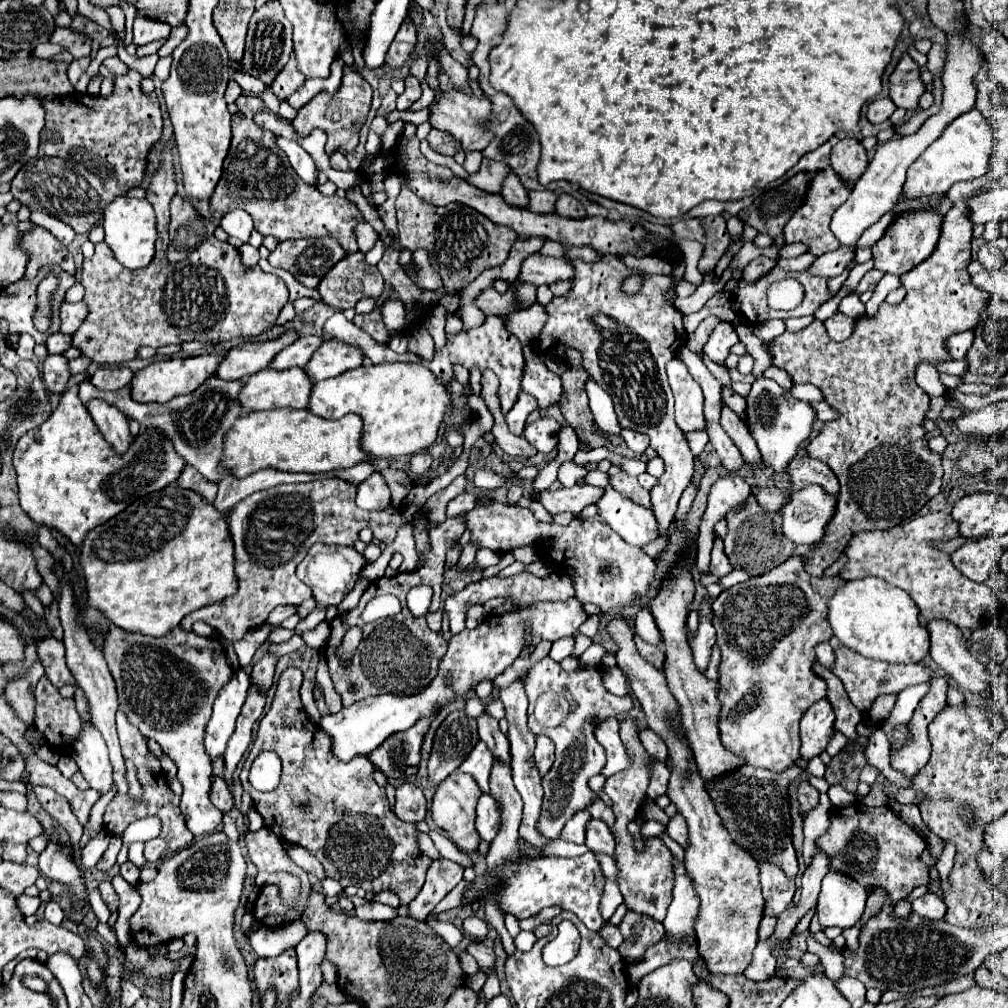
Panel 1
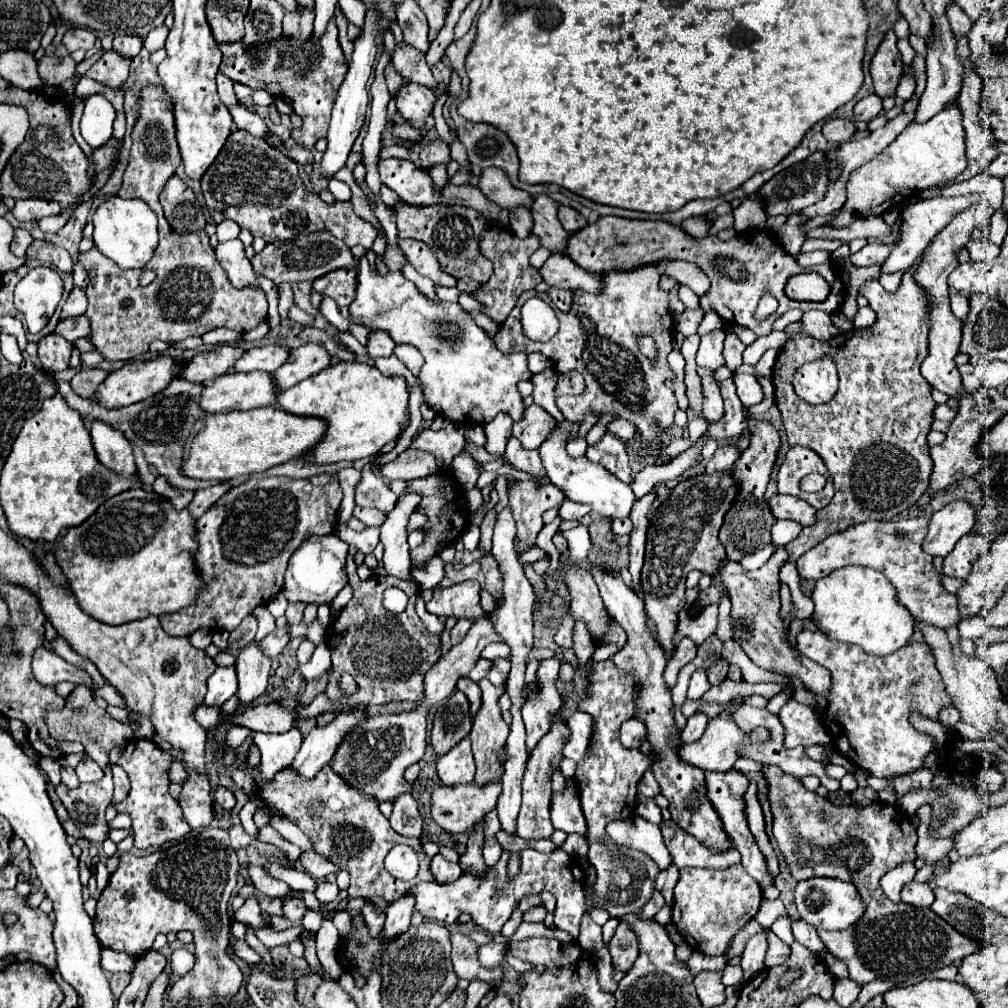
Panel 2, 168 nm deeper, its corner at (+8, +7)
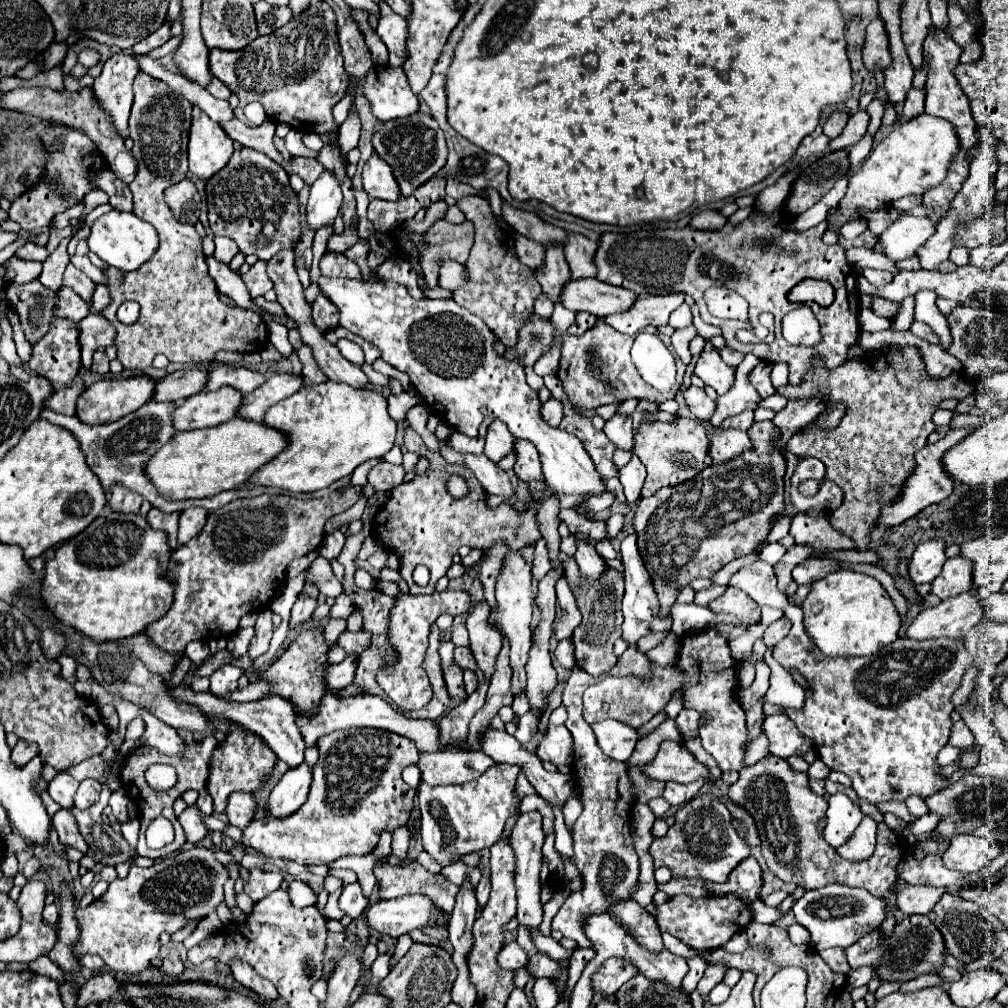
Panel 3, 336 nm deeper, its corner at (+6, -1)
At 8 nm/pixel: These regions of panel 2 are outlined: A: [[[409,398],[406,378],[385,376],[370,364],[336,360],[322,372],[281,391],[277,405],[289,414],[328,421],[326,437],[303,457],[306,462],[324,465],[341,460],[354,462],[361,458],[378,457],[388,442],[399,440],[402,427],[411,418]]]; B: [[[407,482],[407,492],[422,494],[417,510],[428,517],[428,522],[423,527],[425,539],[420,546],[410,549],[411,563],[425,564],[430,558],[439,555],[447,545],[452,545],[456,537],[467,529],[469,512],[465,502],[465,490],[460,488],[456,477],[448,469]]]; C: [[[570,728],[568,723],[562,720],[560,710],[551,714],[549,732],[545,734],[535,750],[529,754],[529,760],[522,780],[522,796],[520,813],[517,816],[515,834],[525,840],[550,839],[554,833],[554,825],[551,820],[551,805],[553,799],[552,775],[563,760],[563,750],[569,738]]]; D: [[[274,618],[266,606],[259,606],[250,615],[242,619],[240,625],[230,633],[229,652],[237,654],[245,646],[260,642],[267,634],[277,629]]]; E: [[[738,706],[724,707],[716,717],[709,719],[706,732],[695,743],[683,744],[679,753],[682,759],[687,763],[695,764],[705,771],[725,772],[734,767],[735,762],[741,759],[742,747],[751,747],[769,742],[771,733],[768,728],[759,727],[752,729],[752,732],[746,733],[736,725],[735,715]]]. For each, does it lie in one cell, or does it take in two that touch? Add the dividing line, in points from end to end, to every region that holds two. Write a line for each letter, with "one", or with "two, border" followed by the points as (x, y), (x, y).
A: one
B: one
C: one
D: two, border (251, 614), (257, 619), (257, 629), (254, 634), (255, 642)
E: one

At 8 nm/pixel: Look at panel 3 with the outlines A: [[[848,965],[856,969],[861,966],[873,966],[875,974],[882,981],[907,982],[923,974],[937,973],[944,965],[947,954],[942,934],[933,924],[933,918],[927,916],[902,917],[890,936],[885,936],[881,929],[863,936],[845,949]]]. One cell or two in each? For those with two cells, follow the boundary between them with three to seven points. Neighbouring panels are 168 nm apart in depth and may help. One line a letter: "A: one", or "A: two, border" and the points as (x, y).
A: one

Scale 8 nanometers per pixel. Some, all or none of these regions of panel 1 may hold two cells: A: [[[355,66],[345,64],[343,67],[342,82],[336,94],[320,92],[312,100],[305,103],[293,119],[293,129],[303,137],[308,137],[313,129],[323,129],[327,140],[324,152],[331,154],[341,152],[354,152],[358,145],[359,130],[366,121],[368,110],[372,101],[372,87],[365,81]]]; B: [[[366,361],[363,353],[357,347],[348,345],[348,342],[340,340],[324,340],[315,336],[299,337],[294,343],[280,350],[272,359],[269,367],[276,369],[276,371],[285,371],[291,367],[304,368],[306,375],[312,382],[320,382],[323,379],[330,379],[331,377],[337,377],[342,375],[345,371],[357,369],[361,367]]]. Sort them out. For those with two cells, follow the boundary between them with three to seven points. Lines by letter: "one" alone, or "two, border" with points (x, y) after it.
A: one
B: two, border (323, 342), (313, 351), (304, 367)

